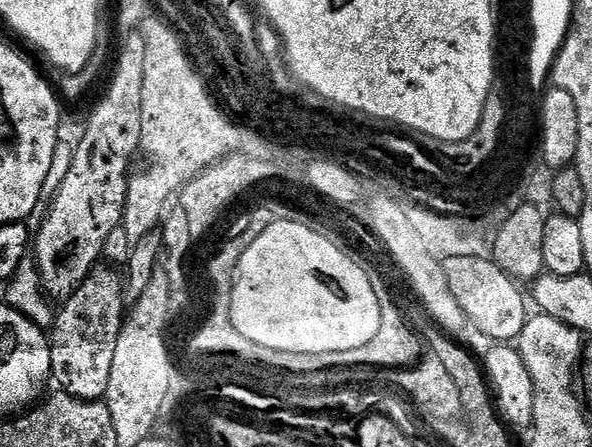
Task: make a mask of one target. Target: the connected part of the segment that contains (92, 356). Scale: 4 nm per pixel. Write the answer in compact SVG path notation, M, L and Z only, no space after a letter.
M98 265L89 273L84 283L67 300L60 313L55 316L50 331L50 372L51 378L61 392L81 401L96 401L107 396L110 370L118 343L122 322L126 316L123 278L113 272L113 268Z

